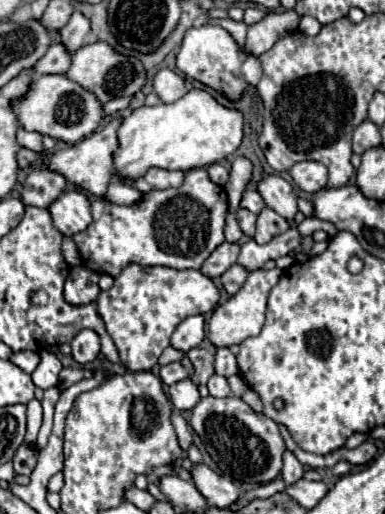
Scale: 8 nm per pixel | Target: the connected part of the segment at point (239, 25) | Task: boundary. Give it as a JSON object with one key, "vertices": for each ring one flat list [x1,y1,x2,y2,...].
{"vertices":[[207,18,205,24,219,24,219,26,223,26,239,42,239,46,245,50,245,34,247,34,247,24,245,22,235,22,231,18,223,18,223,20]]}

